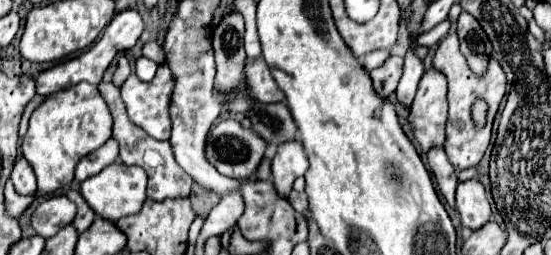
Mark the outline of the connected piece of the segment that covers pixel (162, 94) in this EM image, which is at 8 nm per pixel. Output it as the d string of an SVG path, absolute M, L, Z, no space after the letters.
M163 63L151 83L143 83L137 75L131 75L121 87L121 97L129 119L155 139L167 139L171 135L169 103L173 83L173 75L167 63Z

